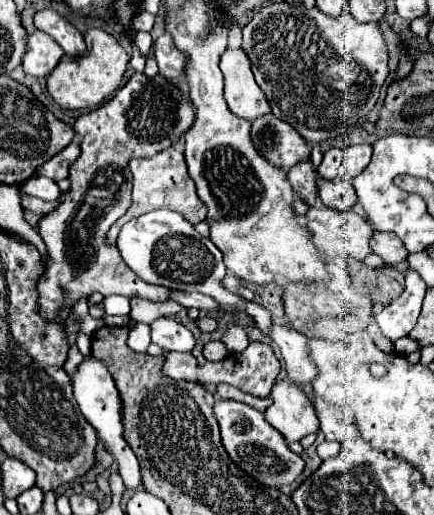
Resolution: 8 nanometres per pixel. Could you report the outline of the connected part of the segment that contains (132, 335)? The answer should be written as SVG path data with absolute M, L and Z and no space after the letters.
M135 323L135 325L131 327L131 331L129 331L127 345L129 345L133 351L137 351L137 353L147 351L147 347L149 347L149 343L151 343L149 331L151 331L149 325L145 325L145 323Z

